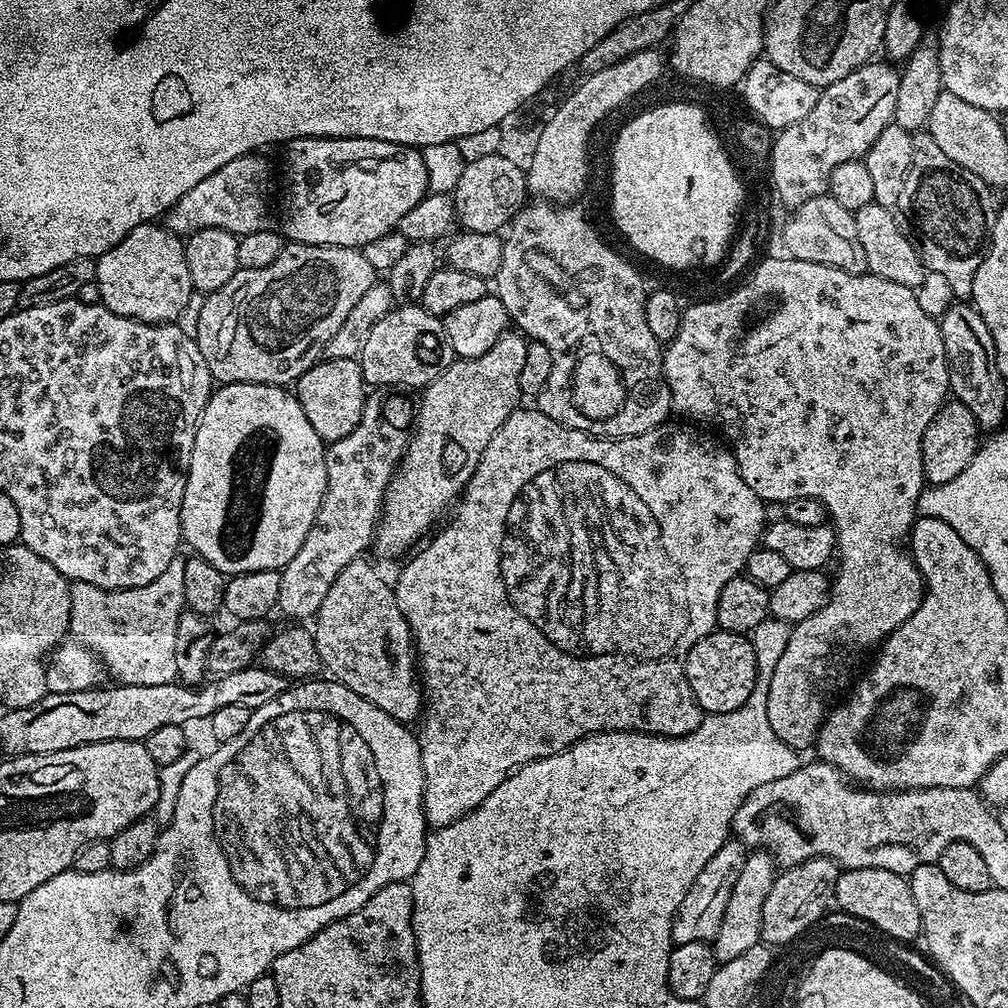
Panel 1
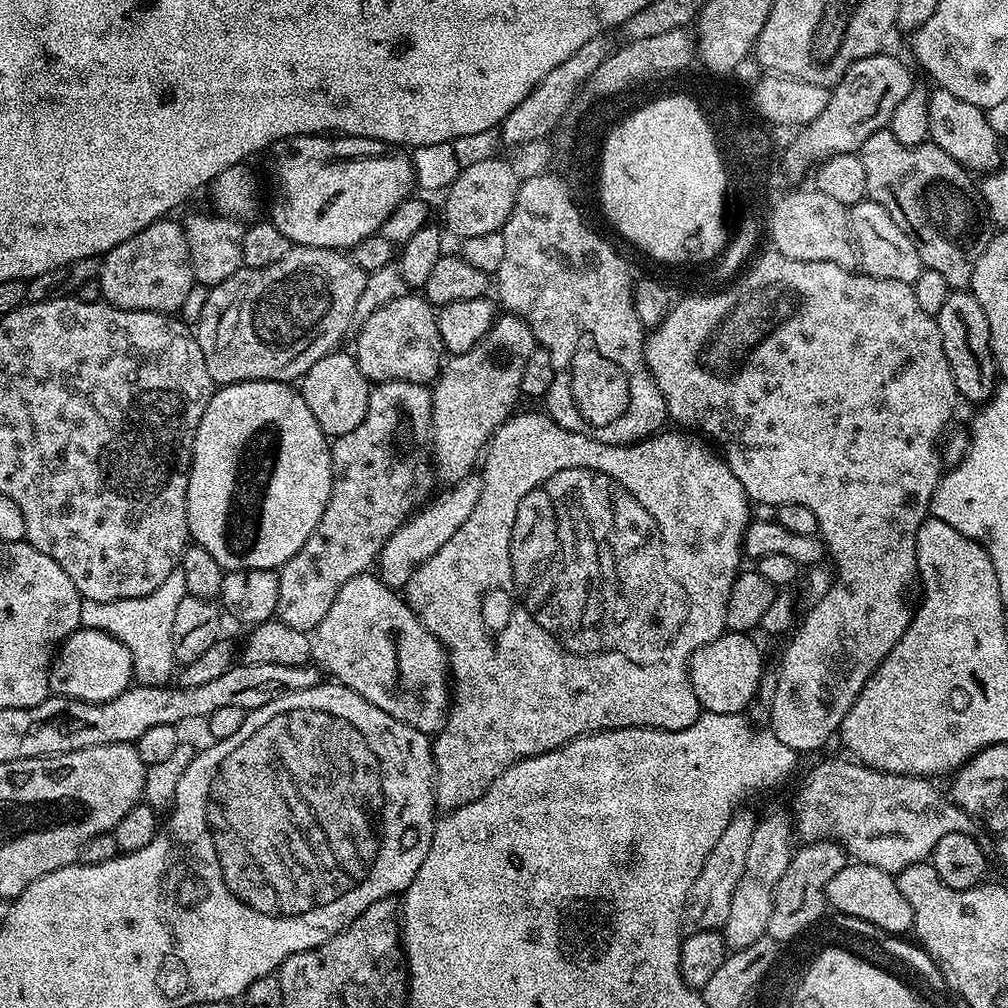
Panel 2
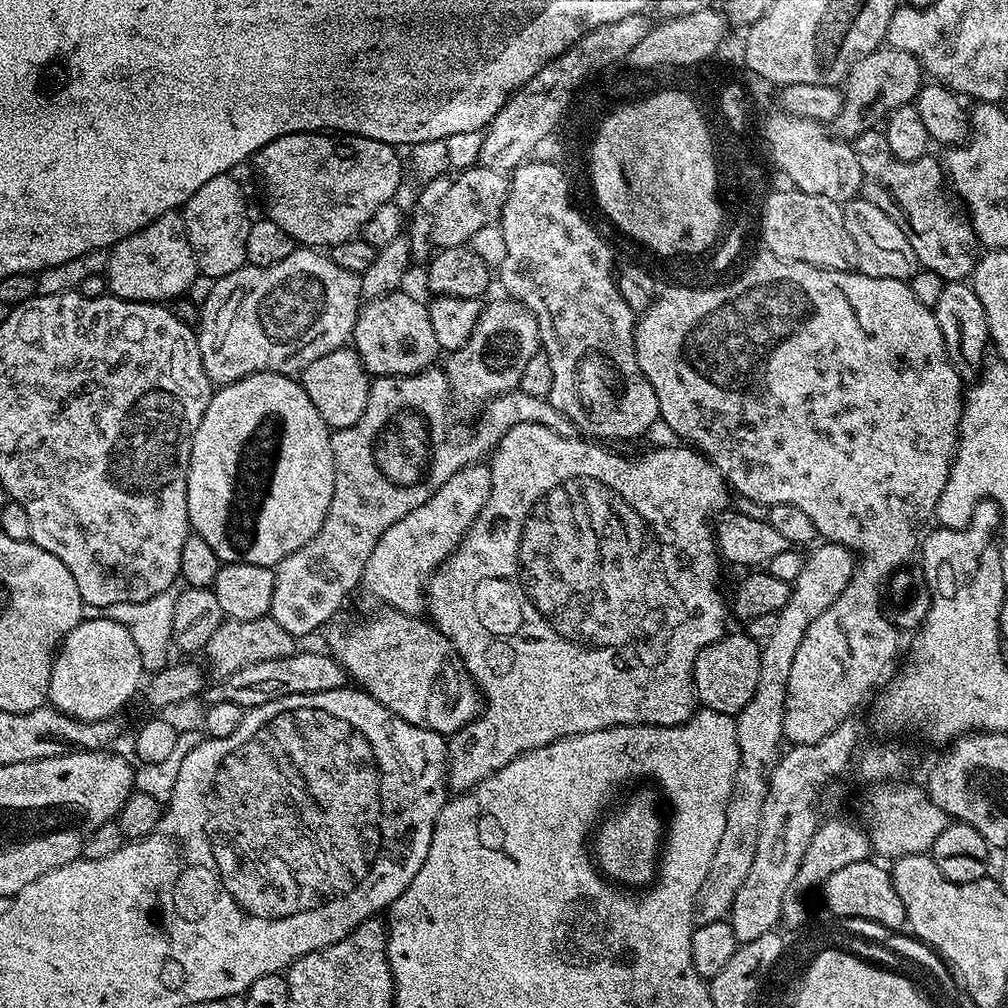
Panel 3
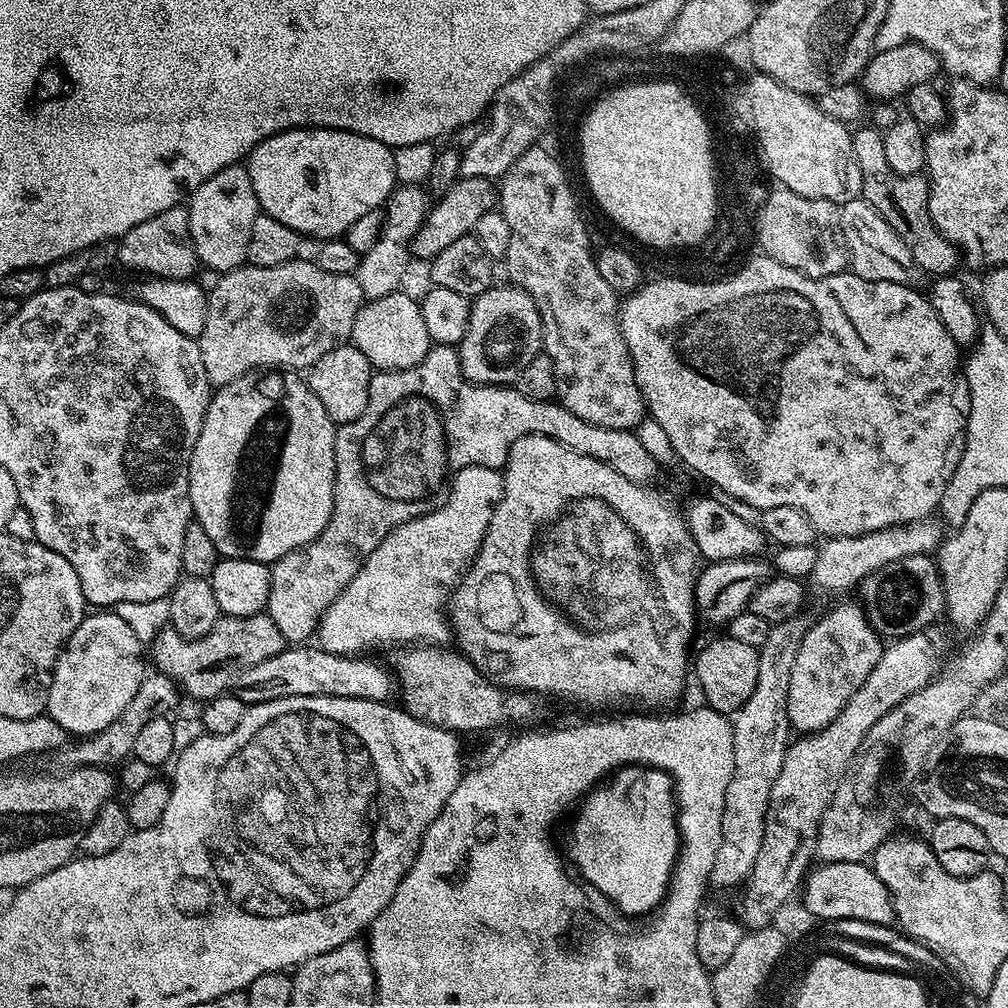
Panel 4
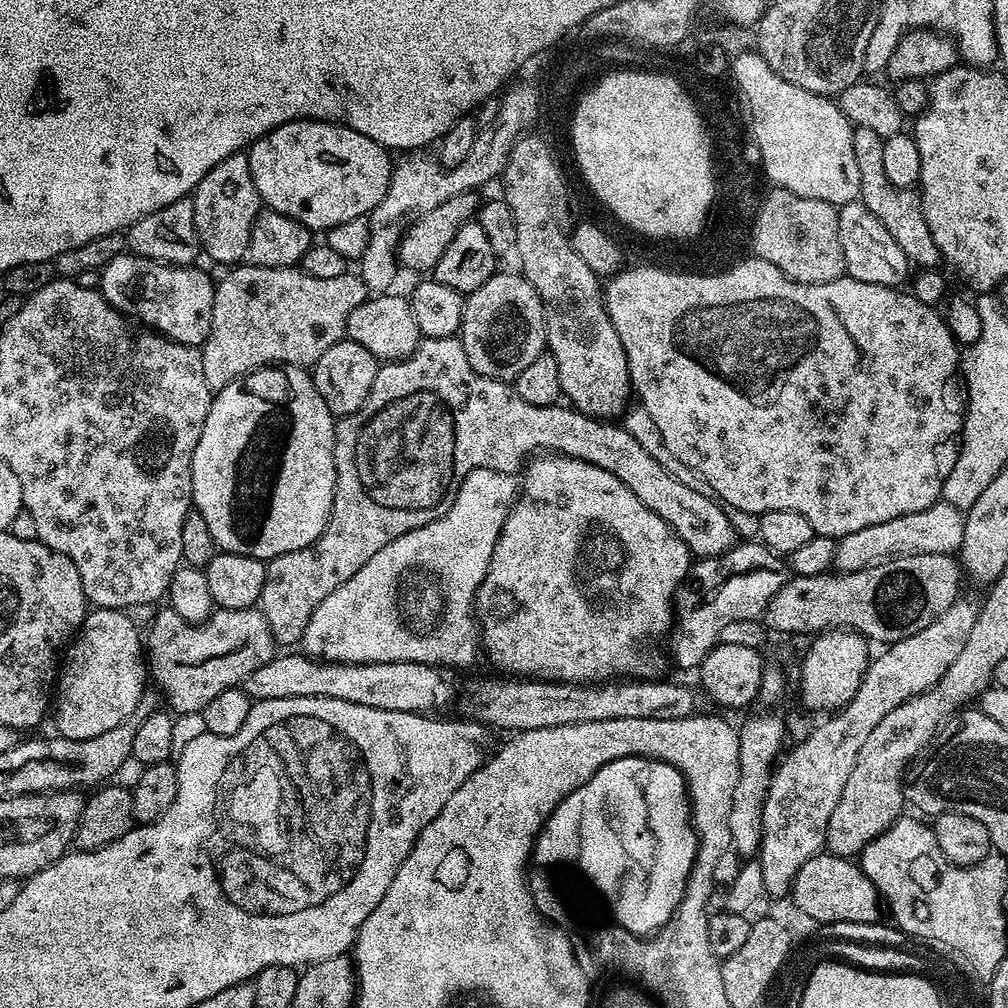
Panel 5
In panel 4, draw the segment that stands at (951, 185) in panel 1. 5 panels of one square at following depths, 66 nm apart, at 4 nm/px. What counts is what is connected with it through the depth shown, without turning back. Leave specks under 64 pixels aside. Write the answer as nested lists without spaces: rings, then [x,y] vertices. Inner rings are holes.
[[[875,127],[872,128],[856,128],[852,132],[854,156],[862,170],[862,199],[874,206],[874,210],[878,210],[882,218],[886,218],[886,222],[902,238],[902,242],[906,242],[913,265],[919,271],[921,268],[924,272],[932,272],[933,277],[953,275],[957,271],[956,267],[961,267],[962,264],[960,249],[934,226],[928,213],[927,179],[923,175],[896,174],[886,162],[883,135]]]

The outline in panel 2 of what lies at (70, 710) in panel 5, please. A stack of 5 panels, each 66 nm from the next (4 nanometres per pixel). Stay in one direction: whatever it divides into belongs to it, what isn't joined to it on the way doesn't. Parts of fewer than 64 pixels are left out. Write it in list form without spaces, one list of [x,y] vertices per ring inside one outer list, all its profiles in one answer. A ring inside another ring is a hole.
[[[81,627],[72,633],[53,655],[52,667],[48,670],[48,687],[55,695],[71,700],[84,700],[88,704],[101,704],[122,694],[133,683],[132,656],[116,641],[115,636],[99,632],[93,628]]]

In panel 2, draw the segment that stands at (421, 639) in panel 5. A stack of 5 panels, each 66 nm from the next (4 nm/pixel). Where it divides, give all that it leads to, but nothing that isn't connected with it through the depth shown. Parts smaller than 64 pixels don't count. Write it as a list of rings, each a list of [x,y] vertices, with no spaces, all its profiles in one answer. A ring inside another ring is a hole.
[[[469,474],[465,480],[457,480],[445,488],[448,489],[433,504],[425,503],[424,509],[421,507],[419,511],[409,516],[385,542],[384,549],[378,557],[378,575],[391,588],[403,589],[414,574],[416,565],[430,558],[438,550],[442,550],[443,544],[454,535],[454,530],[458,530],[458,526],[462,526],[462,522],[470,518],[470,510],[474,510],[480,497],[480,477]]]

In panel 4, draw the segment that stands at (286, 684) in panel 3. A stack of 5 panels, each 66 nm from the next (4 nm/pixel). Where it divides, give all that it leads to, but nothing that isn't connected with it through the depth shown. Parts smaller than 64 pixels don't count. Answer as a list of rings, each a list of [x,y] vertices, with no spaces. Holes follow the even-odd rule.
[[[312,646],[285,647],[274,658],[266,658],[266,662],[258,662],[258,666],[242,670],[234,681],[234,695],[245,706],[295,696],[333,696],[385,702],[393,699],[398,688],[397,681],[389,669],[387,672],[376,661],[364,660],[368,658],[360,654],[339,656],[319,646],[308,647]]]

